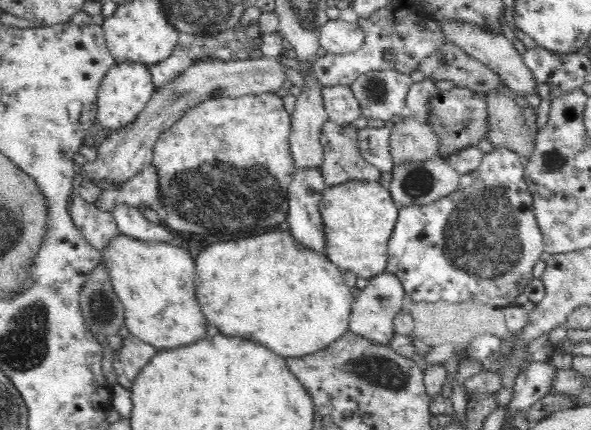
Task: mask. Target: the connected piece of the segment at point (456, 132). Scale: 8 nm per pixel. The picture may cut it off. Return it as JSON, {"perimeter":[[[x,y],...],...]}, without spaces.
{"perimeter":[[[452,88],[449,92],[439,91],[429,102],[433,118],[427,126],[439,141],[440,156],[449,154],[467,146],[476,146],[488,135],[488,114],[486,96],[471,91],[470,88]]]}

